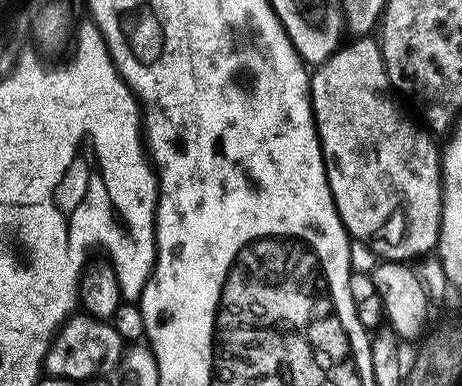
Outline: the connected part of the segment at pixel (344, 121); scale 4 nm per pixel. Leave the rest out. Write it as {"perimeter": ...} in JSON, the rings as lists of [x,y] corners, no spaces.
{"perimeter":[[[360,35],[347,43],[341,44],[335,53],[331,53],[325,61],[315,66],[310,77],[310,92],[312,95],[312,118],[316,121],[316,134],[320,137],[320,149],[324,153],[324,174],[328,177],[328,186],[336,204],[336,210],[344,228],[355,240],[362,241],[372,249],[377,258],[387,261],[408,263],[411,257],[420,257],[437,248],[440,240],[440,218],[444,211],[444,191],[442,188],[442,153],[432,140],[433,134],[427,128],[415,125],[406,114],[400,110],[395,101],[392,84],[388,81],[388,72],[384,66],[384,56],[380,50],[379,40],[372,35]]]}

